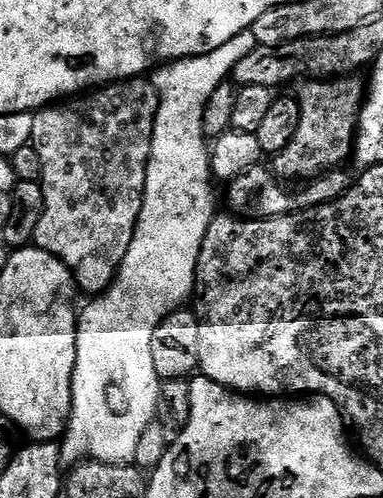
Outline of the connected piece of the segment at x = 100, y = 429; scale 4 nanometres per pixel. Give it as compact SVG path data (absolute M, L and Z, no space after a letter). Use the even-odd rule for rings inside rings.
M248 29L235 35L235 39L223 43L223 47L207 51L207 55L170 61L162 64L152 74L151 80L161 102L153 124L143 207L139 211L131 247L127 247L127 255L117 277L105 292L92 298L92 302L85 309L82 308L78 316L72 414L61 445L61 455L66 462L77 463L86 455L91 455L92 460L108 465L130 464L136 455L141 436L158 418L163 382L152 362L151 338L166 315L174 309L182 308L190 300L203 235L207 235L207 227L215 216L214 182L209 172L209 149L203 131L203 111L207 107L207 99L211 99L211 91L226 84L233 76L235 63L239 63L243 55L251 55L251 51L255 51L257 46L253 30Z

